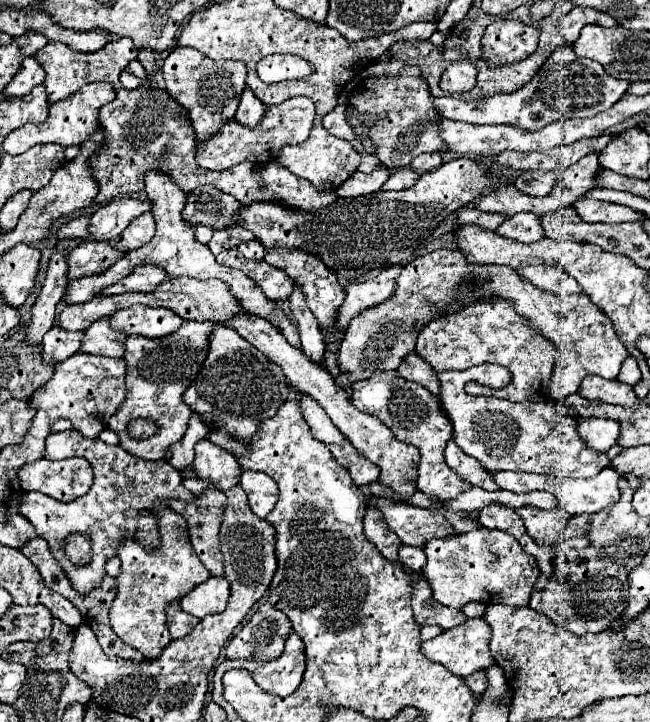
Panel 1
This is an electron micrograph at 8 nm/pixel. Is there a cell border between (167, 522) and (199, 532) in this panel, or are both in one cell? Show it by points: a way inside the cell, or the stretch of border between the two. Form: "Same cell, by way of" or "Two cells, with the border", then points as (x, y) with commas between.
Two cells, with the border (167, 505), (170, 511), (178, 513), (178, 515), (181, 515), (186, 520), (192, 547), (211, 576)

